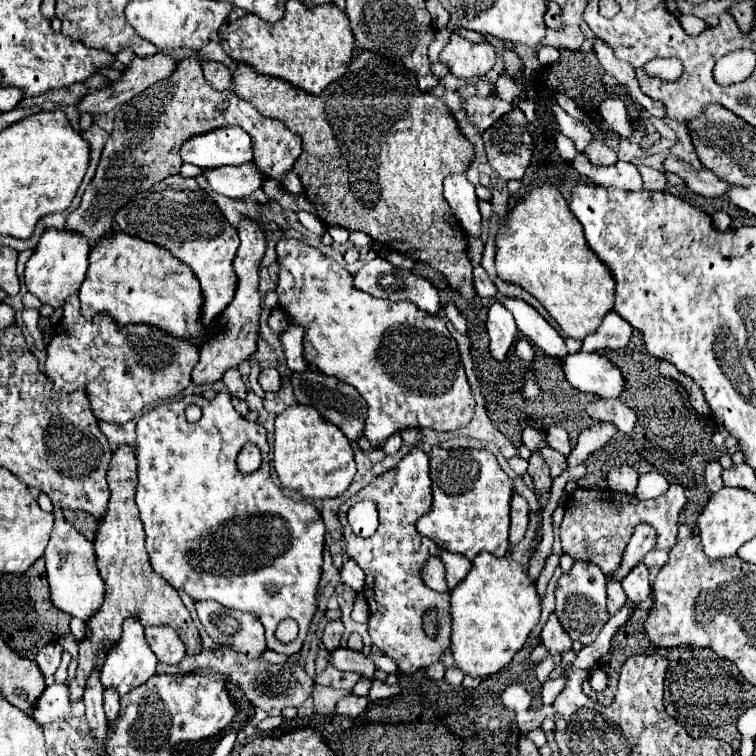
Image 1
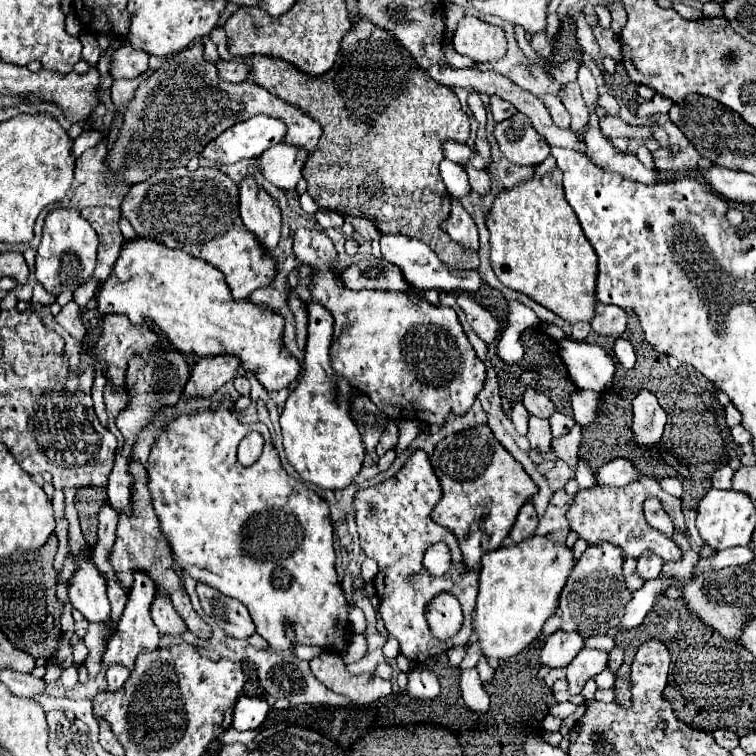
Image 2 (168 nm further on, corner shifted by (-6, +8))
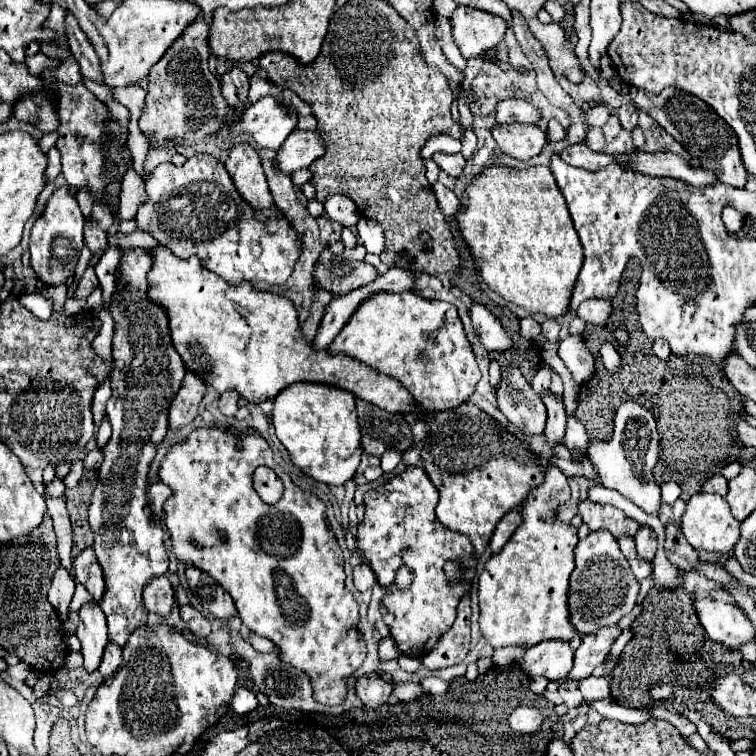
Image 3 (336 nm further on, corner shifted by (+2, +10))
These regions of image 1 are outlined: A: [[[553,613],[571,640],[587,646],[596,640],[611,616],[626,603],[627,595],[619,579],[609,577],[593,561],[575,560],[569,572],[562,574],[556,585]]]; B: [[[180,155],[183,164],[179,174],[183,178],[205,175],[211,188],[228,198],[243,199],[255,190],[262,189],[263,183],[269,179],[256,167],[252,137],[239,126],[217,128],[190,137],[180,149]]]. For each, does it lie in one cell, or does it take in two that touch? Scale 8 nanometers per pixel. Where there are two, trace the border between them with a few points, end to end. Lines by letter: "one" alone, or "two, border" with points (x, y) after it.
A: two, border (609, 577), (606, 583), (606, 608), (610, 616)
B: two, border (254, 160), (208, 169), (203, 169), (187, 162), (183, 163)

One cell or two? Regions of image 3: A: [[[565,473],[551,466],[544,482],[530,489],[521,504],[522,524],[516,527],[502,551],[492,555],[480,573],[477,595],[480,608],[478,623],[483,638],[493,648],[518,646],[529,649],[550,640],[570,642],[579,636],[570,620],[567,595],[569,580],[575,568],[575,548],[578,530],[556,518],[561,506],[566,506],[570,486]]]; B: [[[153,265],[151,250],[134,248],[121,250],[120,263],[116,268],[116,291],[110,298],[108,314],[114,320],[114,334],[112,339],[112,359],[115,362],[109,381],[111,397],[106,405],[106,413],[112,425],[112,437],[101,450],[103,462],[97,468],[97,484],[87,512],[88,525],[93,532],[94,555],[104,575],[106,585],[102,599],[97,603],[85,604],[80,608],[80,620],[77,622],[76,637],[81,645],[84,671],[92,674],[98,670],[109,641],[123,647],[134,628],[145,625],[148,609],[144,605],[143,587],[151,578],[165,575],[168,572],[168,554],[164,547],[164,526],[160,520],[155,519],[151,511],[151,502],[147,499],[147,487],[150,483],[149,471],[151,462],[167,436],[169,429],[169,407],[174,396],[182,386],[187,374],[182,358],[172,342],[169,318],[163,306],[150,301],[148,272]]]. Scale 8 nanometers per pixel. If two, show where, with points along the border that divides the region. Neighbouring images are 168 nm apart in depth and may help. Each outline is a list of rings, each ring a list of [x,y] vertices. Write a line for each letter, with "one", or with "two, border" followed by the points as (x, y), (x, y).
A: one
B: two, border (98, 602), (105, 616), (109, 640)

